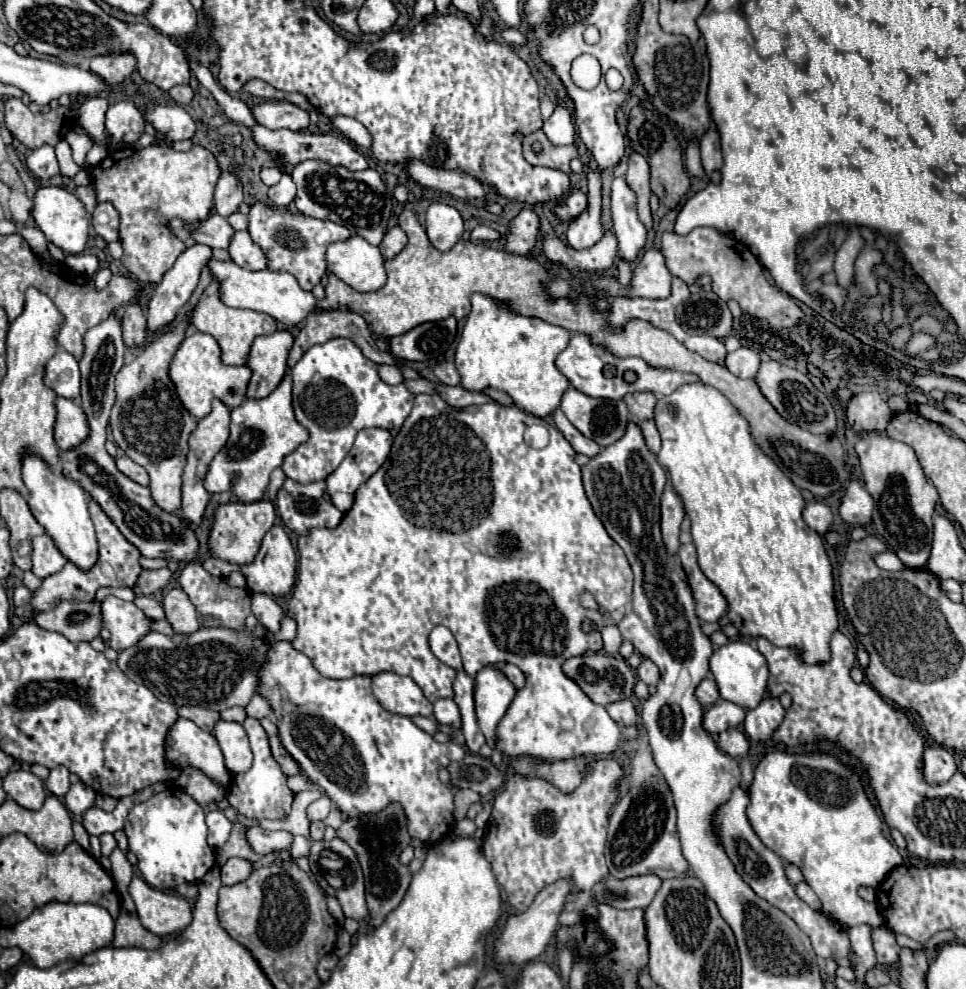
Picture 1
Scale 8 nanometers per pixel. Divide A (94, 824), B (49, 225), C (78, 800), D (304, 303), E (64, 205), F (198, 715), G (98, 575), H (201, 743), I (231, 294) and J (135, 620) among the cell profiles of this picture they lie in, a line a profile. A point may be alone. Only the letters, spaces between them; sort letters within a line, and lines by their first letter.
A
B E
C
D I
F
G
H
J

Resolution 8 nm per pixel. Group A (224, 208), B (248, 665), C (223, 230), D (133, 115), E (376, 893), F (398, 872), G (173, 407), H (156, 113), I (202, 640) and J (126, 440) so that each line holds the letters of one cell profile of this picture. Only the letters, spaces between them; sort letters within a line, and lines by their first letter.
A
B I
C
D
E F
G J
H

